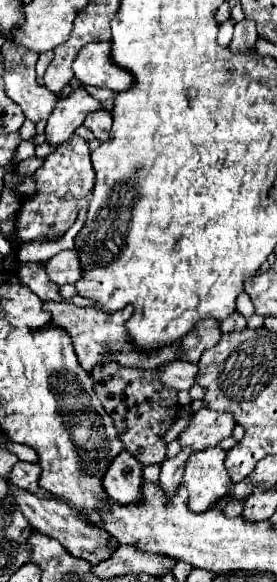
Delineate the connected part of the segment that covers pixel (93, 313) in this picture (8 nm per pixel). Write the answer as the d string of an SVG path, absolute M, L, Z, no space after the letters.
M44 302L44 310L48 310L52 314L52 320L48 326L56 326L62 328L64 332L68 332L78 362L86 372L92 372L92 368L100 362L100 360L114 360L120 366L130 366L130 368L140 368L140 370L154 370L156 366L164 364L164 362L172 362L178 358L178 350L168 346L160 352L154 354L140 354L134 350L134 346L128 342L128 334L124 328L126 318L132 316L132 306L128 304L124 310L118 310L114 314L104 314L98 308L90 306L90 308L78 308L72 302Z

